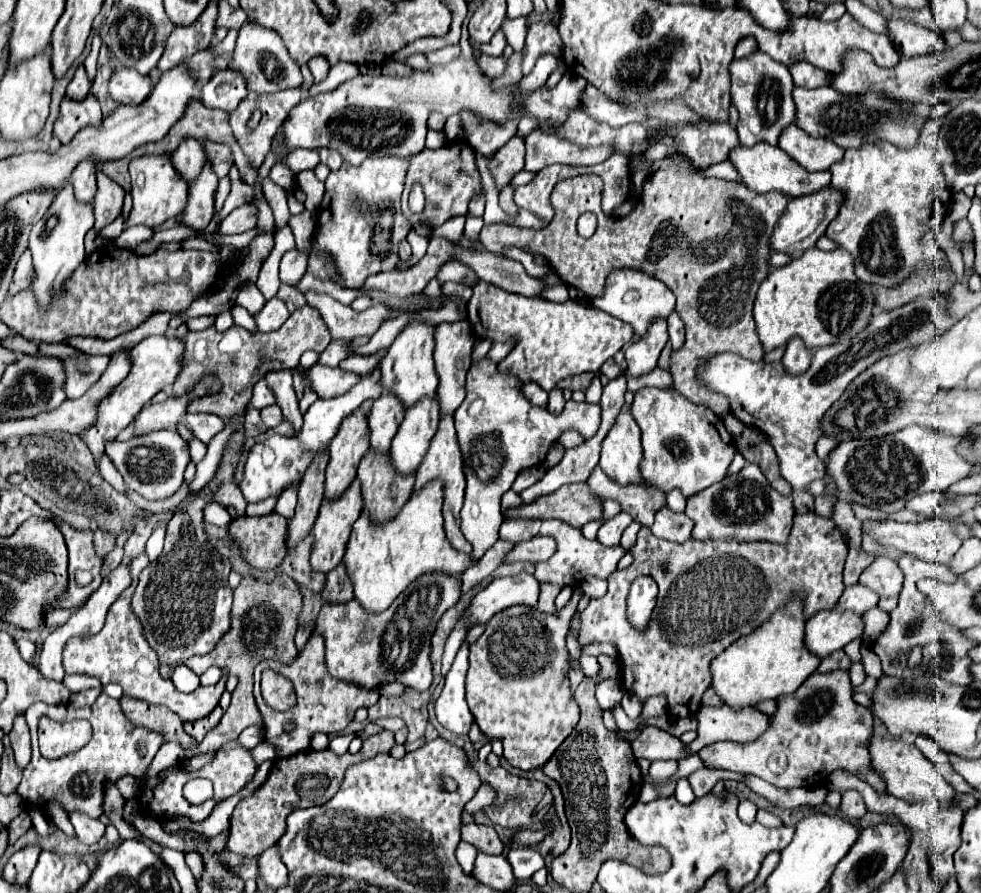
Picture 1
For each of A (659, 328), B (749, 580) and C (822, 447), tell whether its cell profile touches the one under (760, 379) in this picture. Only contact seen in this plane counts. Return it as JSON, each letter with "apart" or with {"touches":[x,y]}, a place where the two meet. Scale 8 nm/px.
{"A":"apart","B":{"touches":[803,512]},"C":{"touches":[815,449]}}

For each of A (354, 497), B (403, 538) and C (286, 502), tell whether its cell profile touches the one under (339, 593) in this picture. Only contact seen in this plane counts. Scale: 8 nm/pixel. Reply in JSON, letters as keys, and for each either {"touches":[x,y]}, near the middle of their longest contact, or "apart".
{"A":{"touches":[334,567]},"B":{"touches":[350,578]},"C":"apart"}

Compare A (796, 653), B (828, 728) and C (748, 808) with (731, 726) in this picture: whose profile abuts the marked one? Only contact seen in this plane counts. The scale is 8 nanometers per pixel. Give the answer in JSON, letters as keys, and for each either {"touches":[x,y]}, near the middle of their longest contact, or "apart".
{"A":{"touches":[737,708]},"B":{"touches":[737,741]},"C":"apart"}

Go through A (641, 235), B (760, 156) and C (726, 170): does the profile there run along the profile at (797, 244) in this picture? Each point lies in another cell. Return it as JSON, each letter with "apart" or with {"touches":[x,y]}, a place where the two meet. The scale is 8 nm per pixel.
{"A":{"touches":[775,226]},"B":{"touches":[808,194]},"C":"apart"}

